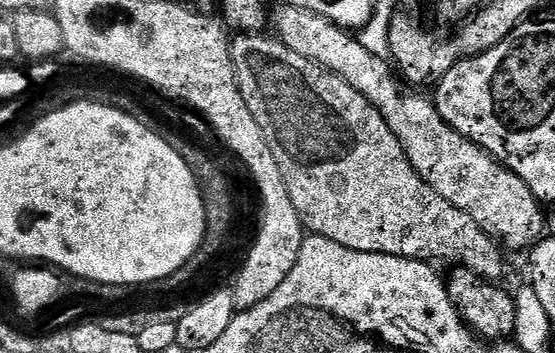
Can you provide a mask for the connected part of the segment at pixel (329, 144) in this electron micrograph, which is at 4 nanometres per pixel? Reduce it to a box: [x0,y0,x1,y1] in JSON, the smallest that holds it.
[232,34,506,281]

